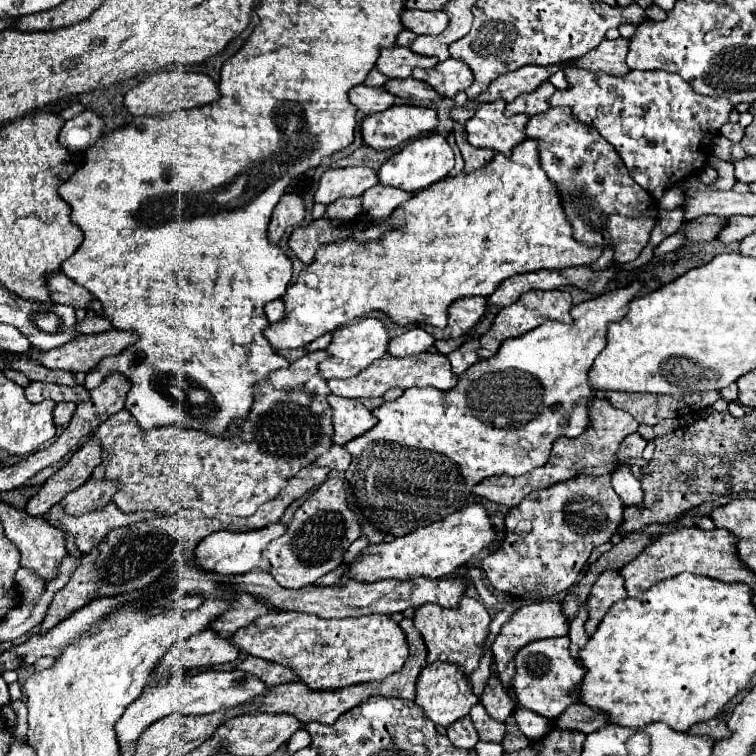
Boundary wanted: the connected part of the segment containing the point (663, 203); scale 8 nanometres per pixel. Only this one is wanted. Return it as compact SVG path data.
M680 185L670 187L670 189L662 195L662 199L660 199L660 209L664 209L664 211L676 209L676 207L680 207L680 205L684 203L684 199L686 199L686 195L680 193Z

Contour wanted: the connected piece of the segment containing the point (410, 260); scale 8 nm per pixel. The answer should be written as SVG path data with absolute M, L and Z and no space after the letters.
M526 139L516 145L510 155L496 153L488 165L472 173L462 171L456 177L442 179L440 183L432 183L432 187L418 191L412 199L392 211L388 225L392 229L380 239L358 243L352 237L318 249L314 263L298 275L296 283L290 285L282 297L286 305L284 319L272 323L264 331L274 349L304 347L320 335L334 331L354 317L368 315L370 311L382 311L400 325L428 323L444 329L448 305L460 297L488 297L504 279L518 273L590 265L604 251L604 247L588 247L574 239L572 225L560 205L560 189L540 167L536 139Z

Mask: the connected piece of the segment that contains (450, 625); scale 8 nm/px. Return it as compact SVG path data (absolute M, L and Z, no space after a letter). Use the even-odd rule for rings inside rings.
M466 595L460 599L458 607L440 607L426 603L420 609L416 609L414 615L414 625L422 633L424 643L428 647L428 663L434 663L436 659L454 663L460 665L466 675L470 675L480 665L480 659L484 655L484 643L490 631L490 621L492 619L486 607L480 601Z

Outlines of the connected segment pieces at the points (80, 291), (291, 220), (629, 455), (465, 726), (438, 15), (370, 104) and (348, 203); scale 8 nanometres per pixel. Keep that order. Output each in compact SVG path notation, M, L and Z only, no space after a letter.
M56 273L56 275L48 277L48 289L52 293L52 301L54 303L70 305L74 309L86 309L94 299L90 291L86 291L80 285L76 285L64 273Z
M284 193L274 207L270 225L268 225L268 237L272 243L278 243L280 237L286 233L288 227L300 225L304 219L304 203L296 193Z
M640 433L628 435L628 439L620 443L620 451L616 455L616 467L630 467L628 461L634 457L642 457L644 447L646 447L646 439Z
M464 715L462 719L454 721L448 727L448 739L452 741L452 745L462 747L462 749L472 749L478 743L478 733L472 725L472 719L468 715Z
M404 9L402 25L416 35L438 35L448 25L448 15L444 11L420 11L420 9Z
M358 85L356 89L350 89L348 99L364 115L380 113L394 105L394 97L388 91L384 91L382 87L368 87L368 85Z
M352 197L352 199L338 199L332 205L326 207L324 217L328 219L354 219L360 213L360 197Z

